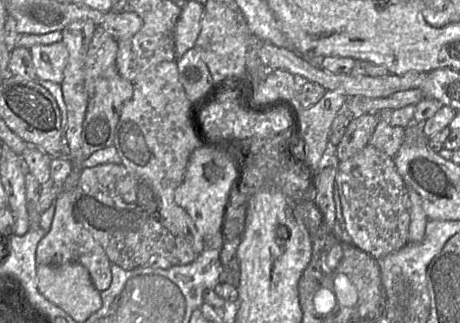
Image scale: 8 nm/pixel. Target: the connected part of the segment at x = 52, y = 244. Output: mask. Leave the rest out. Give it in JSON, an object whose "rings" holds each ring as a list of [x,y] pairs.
{"rings":[[[62,191],[54,201],[55,213],[49,231],[39,241],[35,260],[38,265],[60,266],[66,263],[80,263],[89,271],[93,285],[97,290],[106,290],[112,280],[111,261],[102,246],[80,225],[72,212],[72,191]]]}

